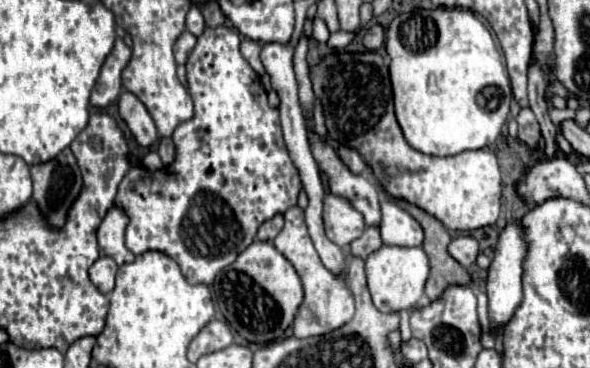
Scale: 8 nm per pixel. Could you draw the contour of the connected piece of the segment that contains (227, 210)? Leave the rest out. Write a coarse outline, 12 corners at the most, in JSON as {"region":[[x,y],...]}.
{"region":[[231,26],[187,60],[175,162],[131,166],[125,246],[193,284],[295,206],[279,110]]}

